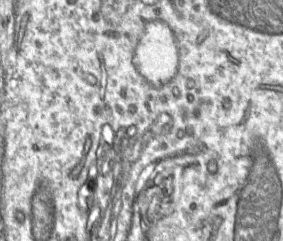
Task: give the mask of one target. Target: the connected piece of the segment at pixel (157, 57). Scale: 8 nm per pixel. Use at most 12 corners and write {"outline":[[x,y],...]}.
{"outline":[[151,21],[134,53],[134,64],[155,87],[179,67],[171,27]]}

